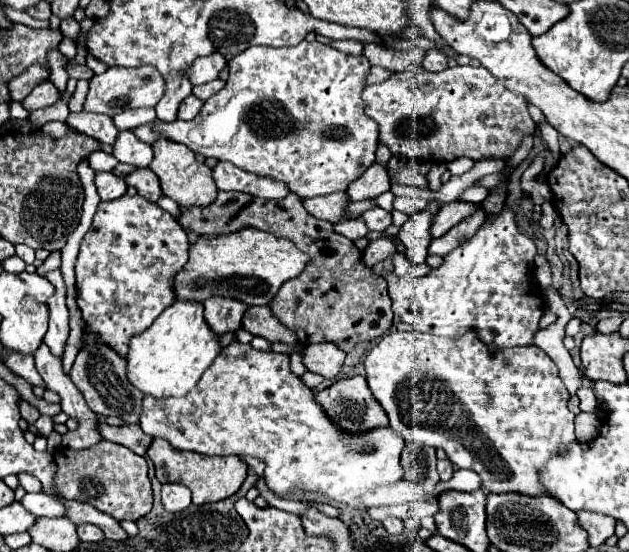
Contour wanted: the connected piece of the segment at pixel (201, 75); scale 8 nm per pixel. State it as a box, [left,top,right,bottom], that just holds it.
[188,52,226,84]

